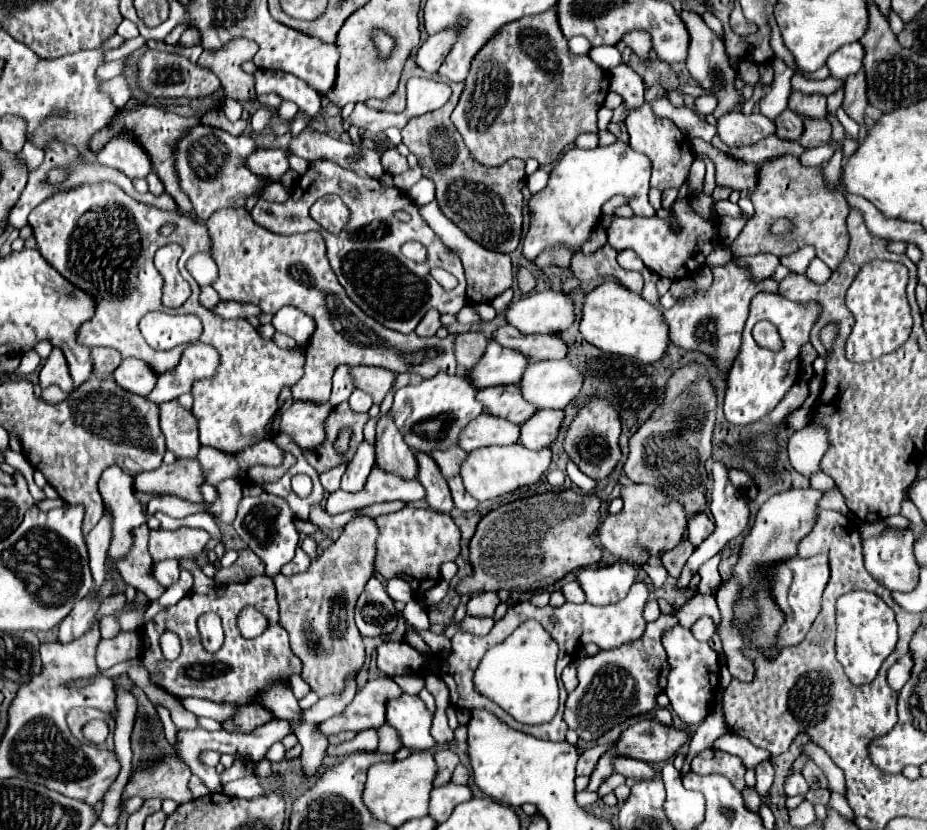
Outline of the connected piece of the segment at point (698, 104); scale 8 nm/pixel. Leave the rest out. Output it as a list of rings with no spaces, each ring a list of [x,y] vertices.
[[[704,94],[704,96],[700,96],[700,98],[694,100],[694,108],[696,108],[698,114],[708,116],[708,114],[712,114],[714,108],[716,108],[716,98],[710,96],[710,94]]]

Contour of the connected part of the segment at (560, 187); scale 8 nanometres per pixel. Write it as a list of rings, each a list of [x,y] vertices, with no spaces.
[[[614,142],[604,148],[580,150],[570,148],[562,160],[552,168],[548,186],[534,194],[530,200],[530,232],[524,240],[524,256],[534,260],[540,250],[554,244],[566,244],[574,250],[580,250],[580,244],[588,240],[592,228],[596,226],[604,202],[608,202],[614,194],[622,194],[628,198],[630,208],[636,216],[654,216],[656,210],[648,202],[650,190],[650,160],[644,154],[632,152],[632,148],[624,142]]]

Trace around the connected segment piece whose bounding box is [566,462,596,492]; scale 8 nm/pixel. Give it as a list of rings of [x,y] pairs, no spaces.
[[[568,462],[566,474],[568,474],[568,478],[572,480],[572,484],[576,484],[582,492],[592,492],[594,486],[596,486],[596,482],[594,482],[592,478],[588,478],[586,474],[582,474],[574,462]]]

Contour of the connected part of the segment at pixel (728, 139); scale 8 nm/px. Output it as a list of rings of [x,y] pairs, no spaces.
[[[730,112],[718,120],[718,136],[728,146],[748,146],[774,134],[774,124],[762,114]]]

